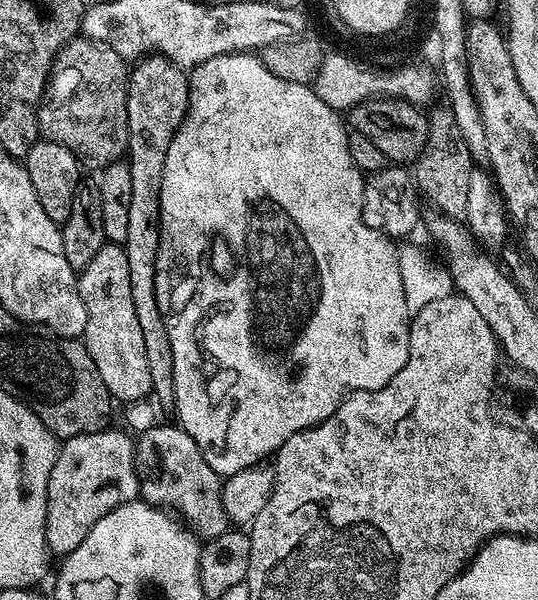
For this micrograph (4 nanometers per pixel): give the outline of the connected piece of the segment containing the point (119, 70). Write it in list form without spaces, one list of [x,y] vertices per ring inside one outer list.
[[[89,39],[69,41],[50,69],[46,92],[38,107],[41,136],[68,147],[85,168],[105,169],[127,152],[130,143],[127,84],[127,62],[112,47]]]

